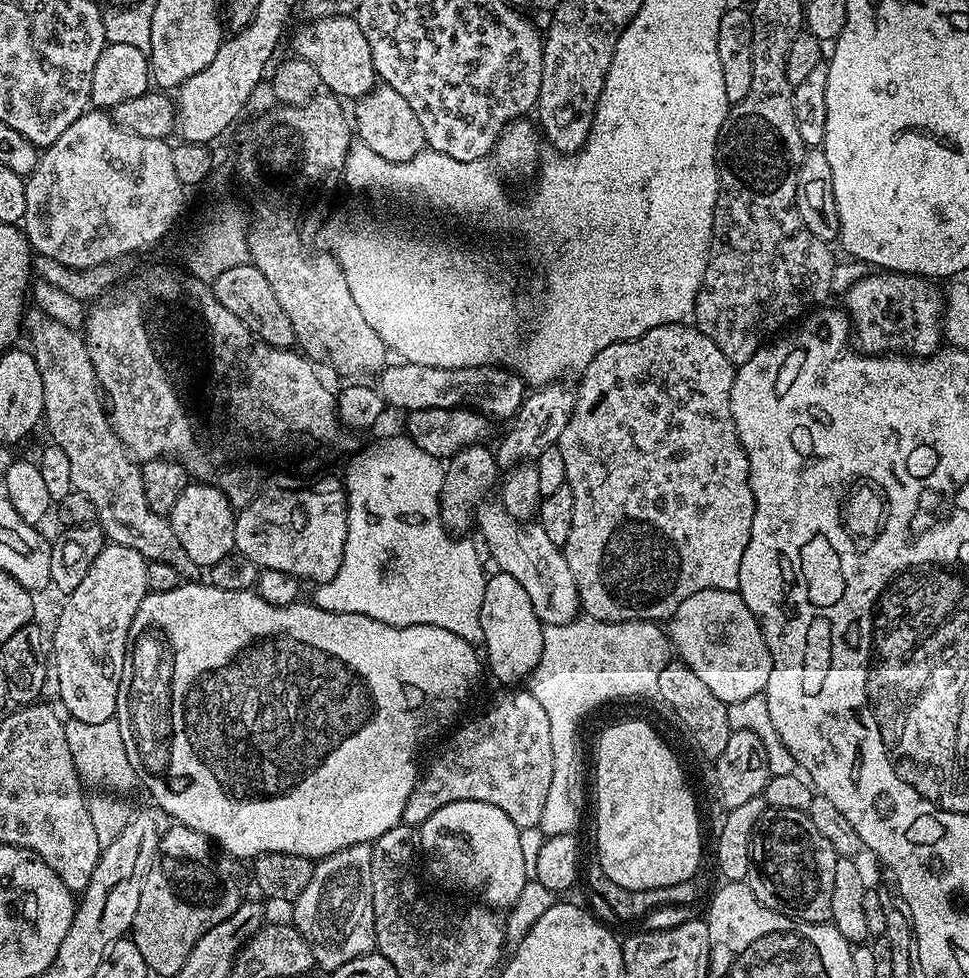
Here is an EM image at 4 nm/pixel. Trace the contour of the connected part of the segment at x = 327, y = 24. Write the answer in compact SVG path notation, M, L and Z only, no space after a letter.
M355 15L322 16L307 22L309 24L302 25L296 32L294 52L297 57L313 64L321 85L331 95L359 98L377 87L378 77L370 54L370 42L366 42L366 34L362 34L362 26L358 26Z

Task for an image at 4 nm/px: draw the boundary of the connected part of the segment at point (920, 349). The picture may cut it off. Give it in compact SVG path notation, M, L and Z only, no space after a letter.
M877 271L867 274L843 293L843 311L847 312L854 344L865 354L903 354L905 356L932 356L942 344L942 321L945 297L933 281L923 276L908 276L904 272Z

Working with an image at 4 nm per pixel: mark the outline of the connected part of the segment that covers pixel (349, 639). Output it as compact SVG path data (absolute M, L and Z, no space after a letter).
M184 582L179 588L166 590L165 592L149 592L142 598L142 606L138 606L138 614L134 614L134 622L130 626L128 635L128 657L124 659L124 669L122 670L122 682L118 690L118 702L116 703L116 720L121 728L122 741L125 743L126 757L130 766L135 772L135 779L140 784L144 783L146 791L152 795L151 803L157 808L161 808L175 823L184 824L190 830L201 832L208 837L213 844L219 846L229 857L248 856L255 858L260 853L281 852L284 855L302 855L309 858L323 858L342 850L346 846L355 844L372 844L386 830L401 827L406 810L406 802L414 790L418 779L418 768L416 772L416 755L420 752L420 747L427 742L431 736L436 736L452 719L456 716L456 711L460 708L460 703L468 696L468 691L472 688L472 683L480 676L480 666L482 670L482 660L476 657L476 652L471 643L463 640L458 634L450 630L442 630L438 626L408 626L406 628L395 628L384 622L378 622L369 616L360 614L346 614L345 612L327 612L317 608L315 603L297 602L285 608L275 608L270 606L270 602L262 602L262 598L257 596L255 591L239 592L238 590L222 590L216 588L211 582Z

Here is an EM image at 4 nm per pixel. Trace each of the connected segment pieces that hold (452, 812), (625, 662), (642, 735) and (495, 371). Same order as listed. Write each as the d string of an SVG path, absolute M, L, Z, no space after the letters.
M450 802L450 806L442 806L442 810L434 810L434 814L430 814L430 818L426 818L424 824L418 828L418 848L428 859L428 868L441 880L444 884L449 884L452 888L465 888L468 892L477 892L481 896L483 903L493 910L508 910L512 904L518 902L518 896L522 894L522 886L526 886L530 879L530 860L527 855L521 851L521 839L519 834L521 828L514 822L510 822L510 818L506 818L505 812L498 810L498 806L490 806L490 802Z
M577 618L566 626L545 627L541 661L530 675L530 690L534 698L538 698L542 710L546 710L546 718L550 718L550 746L554 746L554 778L550 778L546 806L542 806L542 818L538 825L545 837L575 833L584 816L584 760L580 757L580 740L576 737L580 719L607 700L624 700L627 696L655 697L658 678L669 659L669 637L659 623L651 620L611 624L605 620Z
M624 720L621 724L612 724L600 732L596 740L596 852L594 858L602 866L610 882L626 886L626 890L662 890L666 886L678 886L678 882L695 881L696 871L700 868L700 855L704 844L700 841L700 812L696 809L696 796L684 777L684 768L672 748L644 720Z
M392 362L380 369L378 387L385 405L401 408L404 414L431 408L472 408L493 421L511 421L524 405L526 385L523 378L508 368L494 366L418 366L407 362Z

